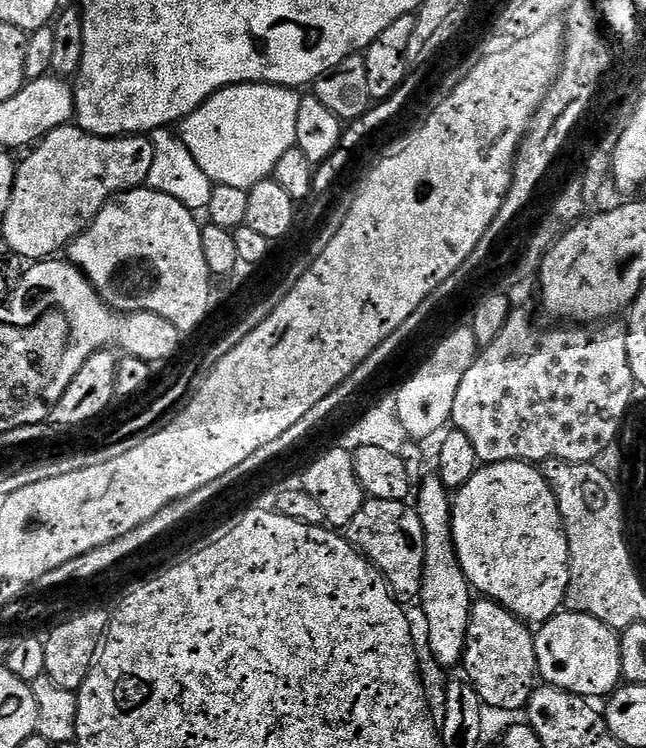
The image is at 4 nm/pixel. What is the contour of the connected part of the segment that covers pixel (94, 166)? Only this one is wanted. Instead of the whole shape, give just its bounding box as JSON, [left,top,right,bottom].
[2,122,154,262]

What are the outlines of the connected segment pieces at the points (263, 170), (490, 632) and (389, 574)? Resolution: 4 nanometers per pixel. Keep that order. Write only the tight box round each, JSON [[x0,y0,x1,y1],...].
[[178,84,301,189],[462,598,538,712],[346,499,426,602]]

